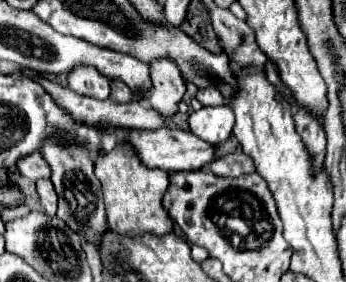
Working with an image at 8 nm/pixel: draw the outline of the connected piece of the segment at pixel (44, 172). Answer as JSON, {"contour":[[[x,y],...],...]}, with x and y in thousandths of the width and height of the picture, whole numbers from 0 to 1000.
{"contour":[[[90,539],[90,553],[66,553],[66,567],[55,567],[49,596],[61,603],[66,624],[78,624],[84,638],[113,638],[113,631],[142,631],[147,603],[142,582],[124,567],[124,553],[113,539]]]}

